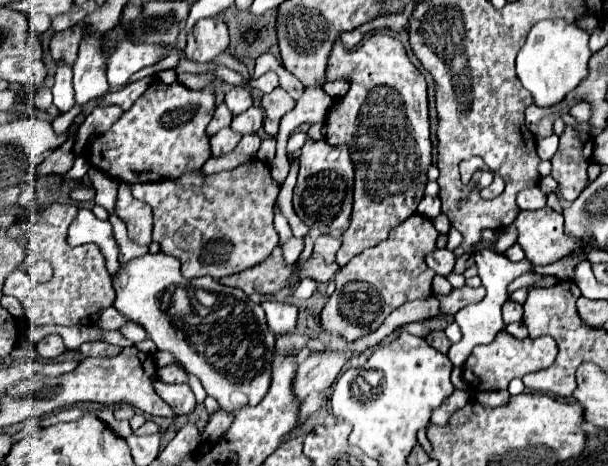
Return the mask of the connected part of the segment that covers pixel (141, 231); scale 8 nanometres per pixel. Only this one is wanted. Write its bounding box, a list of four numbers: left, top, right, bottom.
[115,184,153,244]

